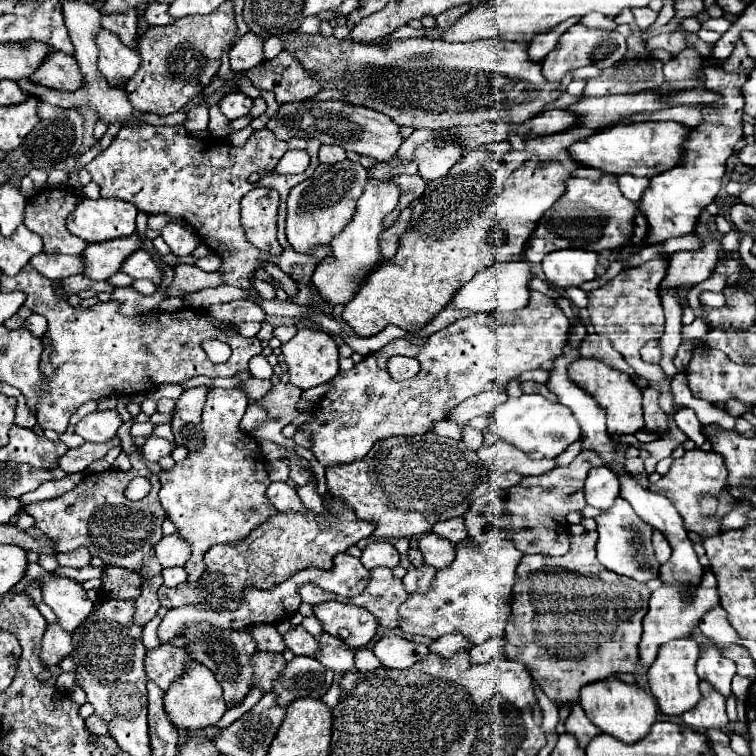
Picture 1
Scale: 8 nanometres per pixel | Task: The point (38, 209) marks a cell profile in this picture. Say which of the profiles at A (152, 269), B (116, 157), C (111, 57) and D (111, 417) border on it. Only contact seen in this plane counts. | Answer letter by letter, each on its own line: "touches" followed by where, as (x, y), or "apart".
A: apart
B: apart
C: apart
D: apart

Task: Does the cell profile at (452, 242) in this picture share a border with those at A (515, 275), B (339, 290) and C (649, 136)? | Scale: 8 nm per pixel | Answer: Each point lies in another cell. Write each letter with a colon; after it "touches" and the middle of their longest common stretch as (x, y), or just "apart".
A: touches (483, 269)
B: touches (354, 294)
C: touches (585, 137)

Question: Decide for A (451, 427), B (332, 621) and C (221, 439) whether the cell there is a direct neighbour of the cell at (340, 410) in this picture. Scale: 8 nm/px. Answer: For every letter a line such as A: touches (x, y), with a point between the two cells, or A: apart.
A: touches (438, 421)
B: apart
C: apart

